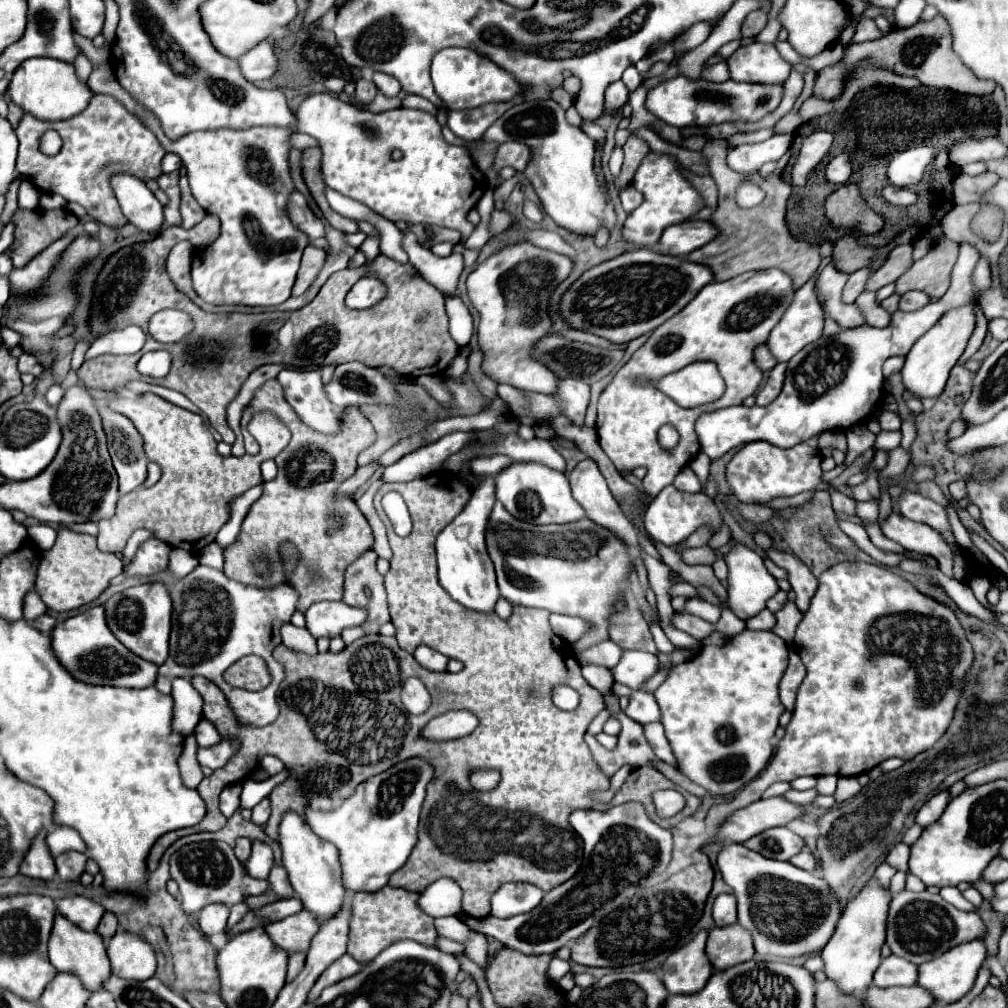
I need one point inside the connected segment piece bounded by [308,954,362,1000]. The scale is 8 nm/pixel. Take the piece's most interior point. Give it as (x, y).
(344, 967)

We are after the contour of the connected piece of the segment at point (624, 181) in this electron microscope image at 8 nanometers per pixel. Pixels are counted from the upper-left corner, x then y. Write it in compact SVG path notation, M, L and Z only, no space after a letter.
M632 136L626 144L624 144L624 164L622 164L622 172L620 176L614 180L618 190L624 190L626 186L630 186L632 182L632 174L636 172L636 168L640 166L642 158L650 152L648 144L636 136Z

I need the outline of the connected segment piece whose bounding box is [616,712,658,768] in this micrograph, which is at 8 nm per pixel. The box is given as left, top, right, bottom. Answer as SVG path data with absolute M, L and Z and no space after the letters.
M618 712L616 718L620 720L620 740L618 740L618 750L620 756L624 758L624 764L632 766L632 768L640 768L640 766L656 766L658 758L652 752L650 744L644 738L642 726L638 722L634 722L632 718L628 718L624 712Z

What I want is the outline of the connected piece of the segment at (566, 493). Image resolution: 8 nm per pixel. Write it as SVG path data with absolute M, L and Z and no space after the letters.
M514 462L494 476L496 498L520 520L532 524L568 524L584 518L584 508L572 498L568 478L540 462Z

